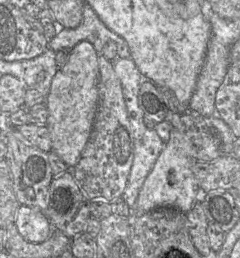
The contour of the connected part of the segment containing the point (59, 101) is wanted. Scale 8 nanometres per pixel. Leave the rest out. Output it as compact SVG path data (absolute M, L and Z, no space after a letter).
M88 41L79 42L70 51L67 63L55 74L47 95L48 120L52 151L70 168L78 162L91 134L98 107L98 53Z

